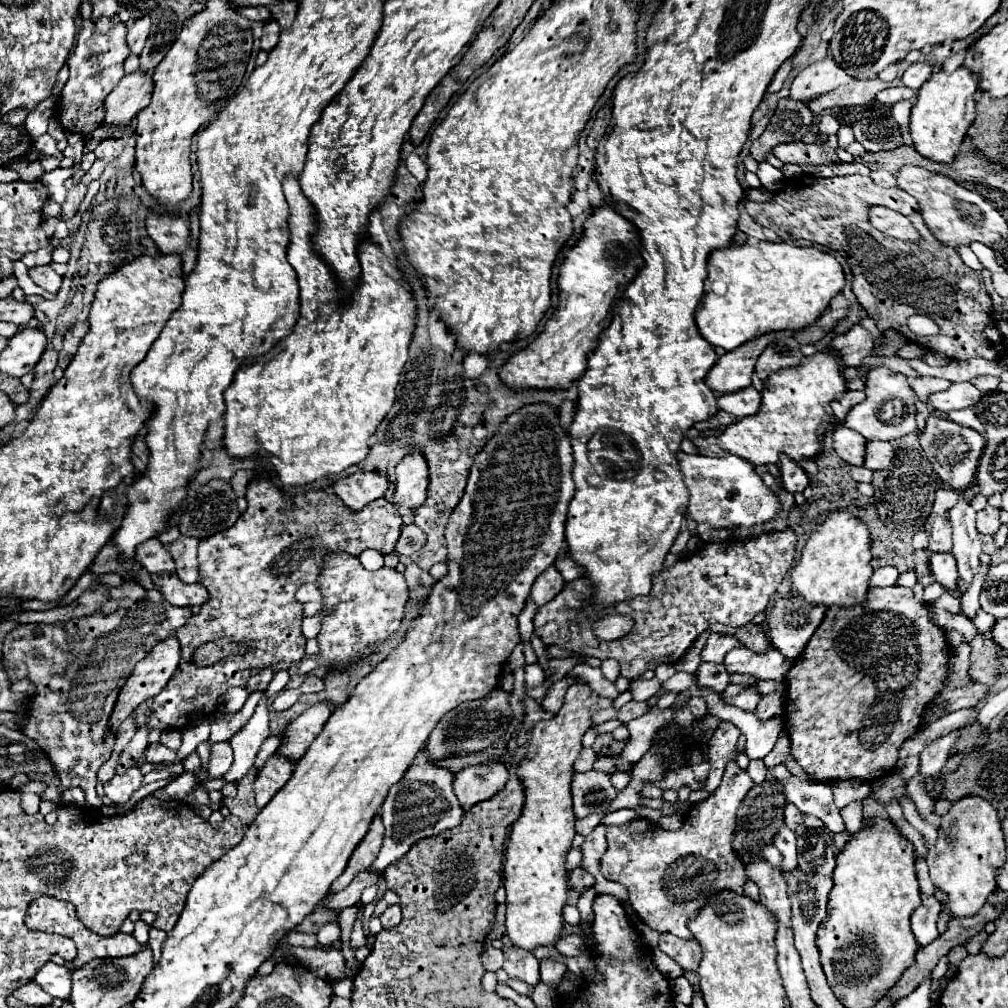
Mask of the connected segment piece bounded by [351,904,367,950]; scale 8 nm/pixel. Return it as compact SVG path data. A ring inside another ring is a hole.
M359 904L357 922L355 922L355 928L353 928L353 934L351 934L351 944L353 944L353 948L357 950L357 948L365 946L365 942L367 942L367 936L365 936L365 932L363 932L363 906Z

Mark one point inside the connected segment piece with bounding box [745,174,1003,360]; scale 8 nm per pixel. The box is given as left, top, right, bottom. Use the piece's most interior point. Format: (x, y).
(892, 279)

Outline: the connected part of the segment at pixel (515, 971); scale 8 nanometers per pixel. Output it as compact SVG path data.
M509 946L503 948L503 954L505 954L503 970L511 978L525 980L531 986L539 982L539 960L529 950L523 950L519 946Z

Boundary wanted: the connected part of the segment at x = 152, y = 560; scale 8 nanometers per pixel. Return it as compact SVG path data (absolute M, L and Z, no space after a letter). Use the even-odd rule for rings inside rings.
M149 538L143 544L137 546L135 550L137 560L143 564L143 568L151 574L161 574L161 572L173 572L175 570L175 562L171 562L171 556L167 554L167 550L163 548L163 544L157 538Z

